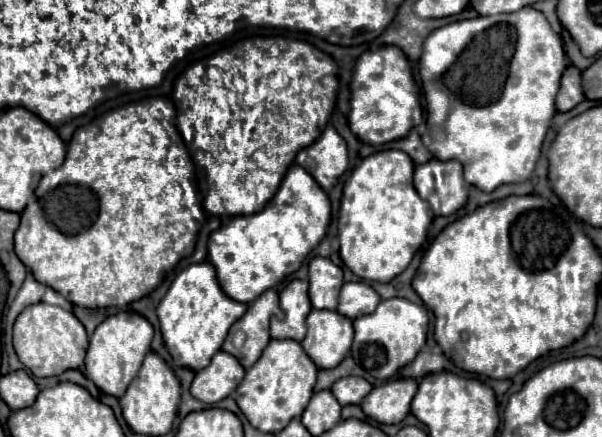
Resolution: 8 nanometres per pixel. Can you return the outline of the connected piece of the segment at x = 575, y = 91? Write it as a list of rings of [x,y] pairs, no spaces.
[[[569,66],[563,72],[561,88],[557,94],[557,110],[567,112],[575,108],[583,100],[583,88],[581,88],[581,70],[575,66]]]

